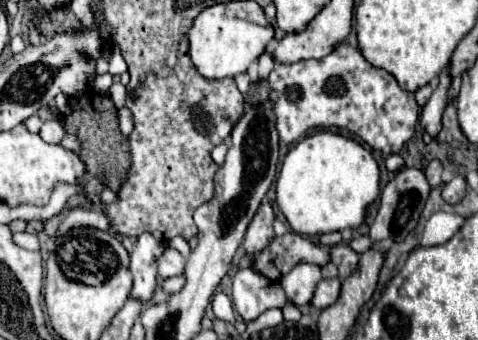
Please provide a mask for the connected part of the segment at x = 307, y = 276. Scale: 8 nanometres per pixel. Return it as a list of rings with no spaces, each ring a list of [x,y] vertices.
[[[298,264],[296,268],[292,268],[288,272],[288,276],[284,276],[280,280],[288,302],[296,304],[296,306],[304,306],[312,300],[316,284],[322,280],[320,274],[320,266],[314,264]]]

